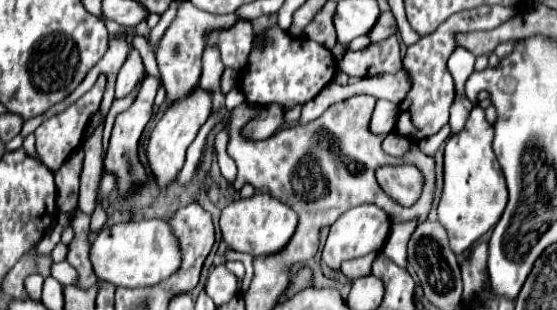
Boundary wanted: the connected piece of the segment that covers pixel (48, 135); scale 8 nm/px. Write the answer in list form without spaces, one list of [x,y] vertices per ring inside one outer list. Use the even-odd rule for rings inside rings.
[[[101,74],[97,78],[97,82],[93,84],[93,88],[89,92],[85,92],[75,104],[71,104],[67,110],[63,110],[61,114],[49,118],[47,122],[43,122],[37,130],[35,130],[35,148],[37,148],[37,156],[39,160],[51,170],[51,172],[57,172],[61,168],[61,164],[69,158],[69,154],[81,144],[83,140],[83,128],[87,126],[87,120],[97,112],[97,108],[101,106],[101,100],[103,100],[103,94],[105,94],[105,88],[107,88],[107,76]]]

